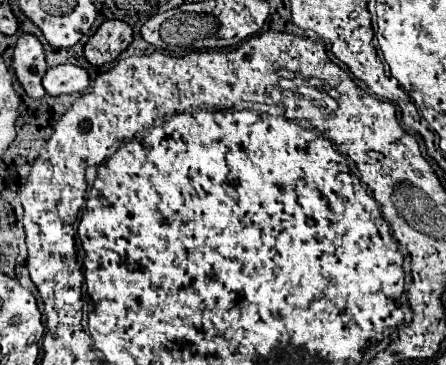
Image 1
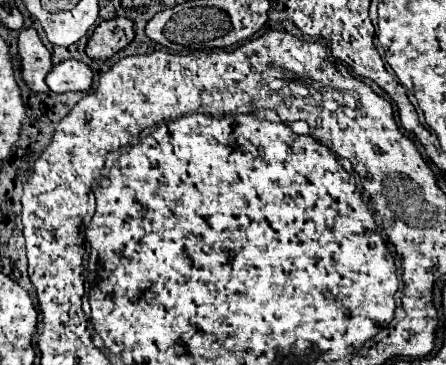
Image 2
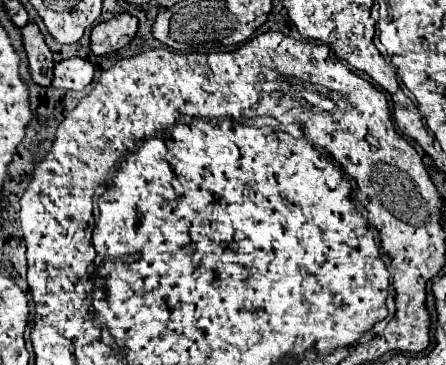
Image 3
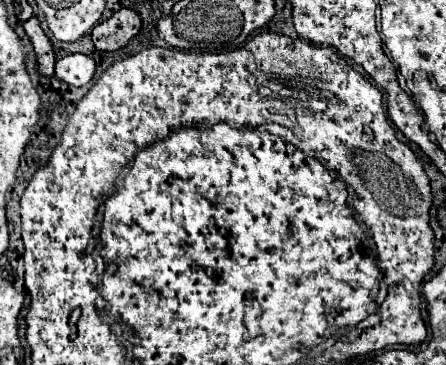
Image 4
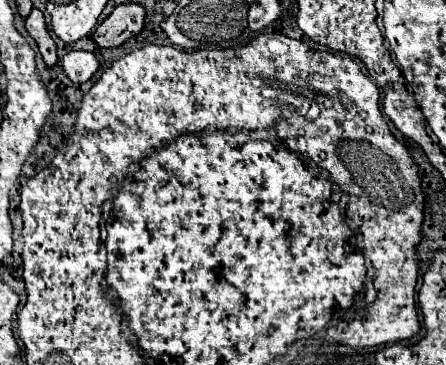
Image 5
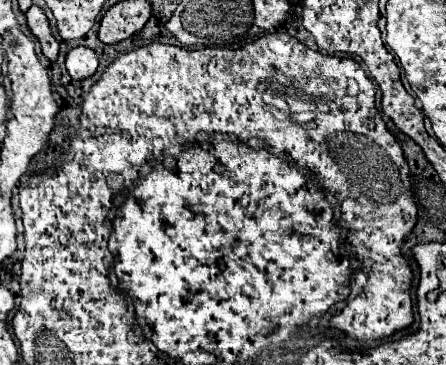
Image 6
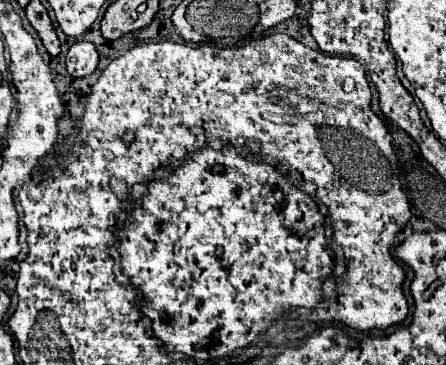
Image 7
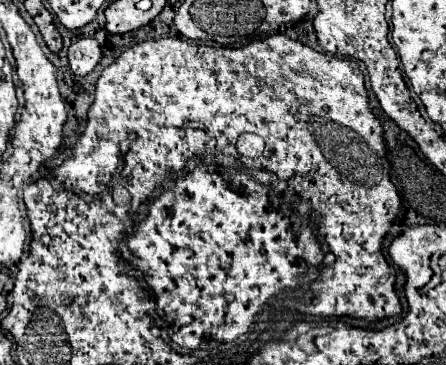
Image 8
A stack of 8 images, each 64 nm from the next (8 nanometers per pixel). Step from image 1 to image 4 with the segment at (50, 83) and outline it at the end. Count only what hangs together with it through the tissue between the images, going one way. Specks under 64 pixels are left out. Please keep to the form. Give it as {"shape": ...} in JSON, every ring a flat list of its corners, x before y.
{"shape":[[68,54,56,62,56,76,72,86,84,86,92,80,96,64,92,56]]}

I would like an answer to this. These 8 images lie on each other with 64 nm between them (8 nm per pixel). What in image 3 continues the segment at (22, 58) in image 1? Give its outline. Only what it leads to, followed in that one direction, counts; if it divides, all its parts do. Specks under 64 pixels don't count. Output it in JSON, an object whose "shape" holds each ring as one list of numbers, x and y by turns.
{"shape":[[28,22,22,28,22,36,24,36,24,48,28,52,28,60,30,60,32,80,40,86,50,86,54,62,52,62,52,52,46,46,40,28,34,22]]}

